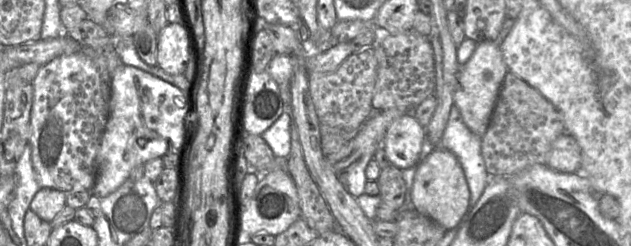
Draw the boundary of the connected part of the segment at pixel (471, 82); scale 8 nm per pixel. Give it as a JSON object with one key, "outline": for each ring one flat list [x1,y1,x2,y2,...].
{"outline":[[496,41,477,43,470,59,460,68,454,105,458,108,465,125,478,137,483,138,488,129,507,72,500,44]]}

